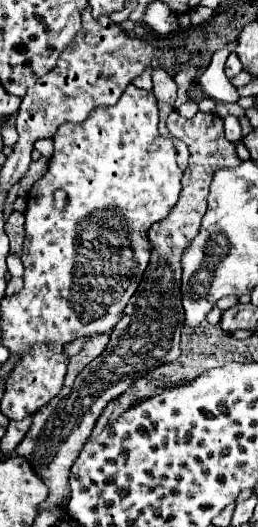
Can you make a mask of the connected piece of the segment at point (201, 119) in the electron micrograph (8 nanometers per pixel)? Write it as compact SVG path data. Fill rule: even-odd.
M176 111L170 113L166 123L170 135L180 139L190 149L190 161L182 179L182 195L170 213L170 219L154 223L148 231L152 243L150 265L144 271L142 283L138 291L130 297L124 317L116 323L110 333L110 341L102 355L98 355L92 363L86 365L84 371L76 377L74 385L64 389L64 397L54 397L42 411L34 413L34 423L22 443L16 447L16 453L26 457L30 465L42 473L46 485L50 487L50 495L42 509L54 509L60 503L70 499L68 487L68 471L82 451L86 439L90 437L96 419L104 411L104 407L120 397L128 387L132 387L140 377L148 375L160 365L172 363L180 357L180 331L184 327L184 309L182 309L182 293L180 293L180 277L182 277L182 253L192 243L192 239L200 231L202 215L206 213L206 195L212 183L212 177L222 167L238 167L242 161L236 155L234 145L224 137L222 119L214 113L196 113L192 119L180 117Z

